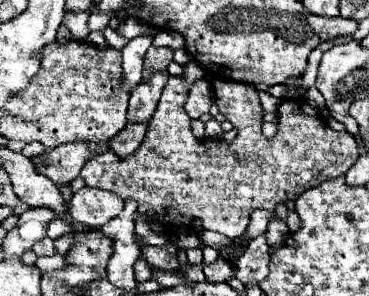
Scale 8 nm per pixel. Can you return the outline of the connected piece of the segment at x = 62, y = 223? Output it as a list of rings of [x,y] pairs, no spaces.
[[[54,219],[48,225],[47,236],[55,240],[69,231],[73,231],[73,225],[69,225],[65,219]]]

